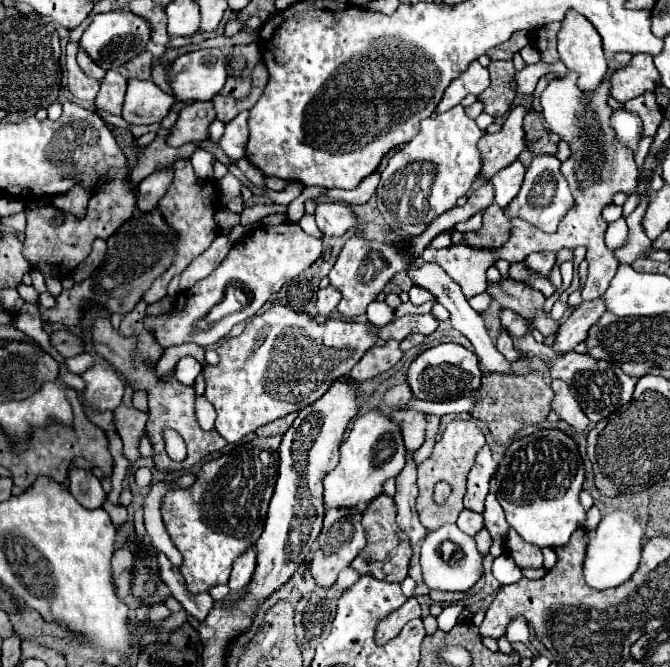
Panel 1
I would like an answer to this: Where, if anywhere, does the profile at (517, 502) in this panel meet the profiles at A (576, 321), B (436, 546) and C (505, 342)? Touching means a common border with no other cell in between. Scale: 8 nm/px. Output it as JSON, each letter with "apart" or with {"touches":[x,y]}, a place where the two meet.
{"A":"apart","B":"apart","C":"apart"}

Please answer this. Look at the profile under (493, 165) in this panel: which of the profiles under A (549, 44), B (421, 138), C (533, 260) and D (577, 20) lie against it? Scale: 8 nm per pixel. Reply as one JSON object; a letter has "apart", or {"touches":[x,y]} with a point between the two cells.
{"A":"apart","B":{"touches":[480,153]},"C":"apart","D":"apart"}

